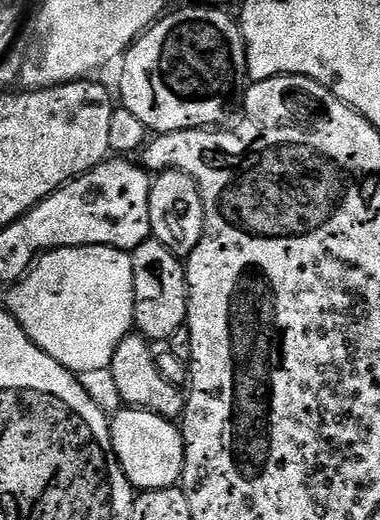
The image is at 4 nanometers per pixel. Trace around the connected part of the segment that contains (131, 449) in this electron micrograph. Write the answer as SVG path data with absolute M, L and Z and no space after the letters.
M121 407L110 420L114 454L128 483L140 492L175 488L184 474L184 433L173 421L141 408Z

